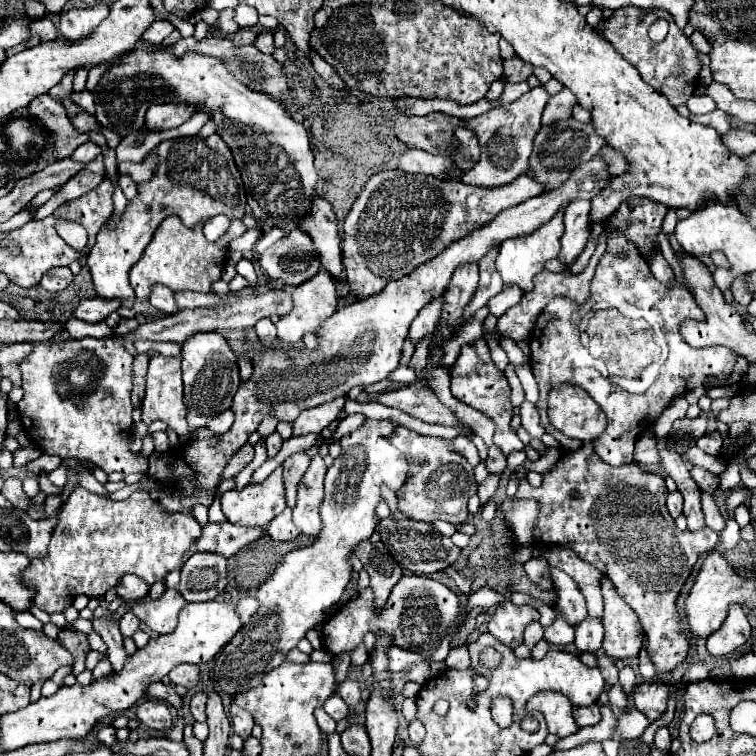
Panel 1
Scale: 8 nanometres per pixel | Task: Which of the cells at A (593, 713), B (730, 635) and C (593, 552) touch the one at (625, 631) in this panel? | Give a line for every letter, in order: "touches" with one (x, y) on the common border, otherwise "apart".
A: apart
B: apart
C: touches (628, 605)

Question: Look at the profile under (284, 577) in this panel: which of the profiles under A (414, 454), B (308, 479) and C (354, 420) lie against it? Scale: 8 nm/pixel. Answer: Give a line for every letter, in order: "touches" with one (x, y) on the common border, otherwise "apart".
A: touches (402, 454)
B: touches (320, 503)
C: touches (353, 430)

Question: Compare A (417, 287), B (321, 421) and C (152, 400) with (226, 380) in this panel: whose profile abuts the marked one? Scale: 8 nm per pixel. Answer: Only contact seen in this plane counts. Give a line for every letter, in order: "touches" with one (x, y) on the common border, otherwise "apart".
A: touches (234, 394)
B: apart
C: touches (183, 394)

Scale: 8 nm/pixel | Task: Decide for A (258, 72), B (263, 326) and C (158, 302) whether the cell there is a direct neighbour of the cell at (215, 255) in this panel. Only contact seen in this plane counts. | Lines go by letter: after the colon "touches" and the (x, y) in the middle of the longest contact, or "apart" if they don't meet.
A: apart
B: apart
C: touches (160, 284)

